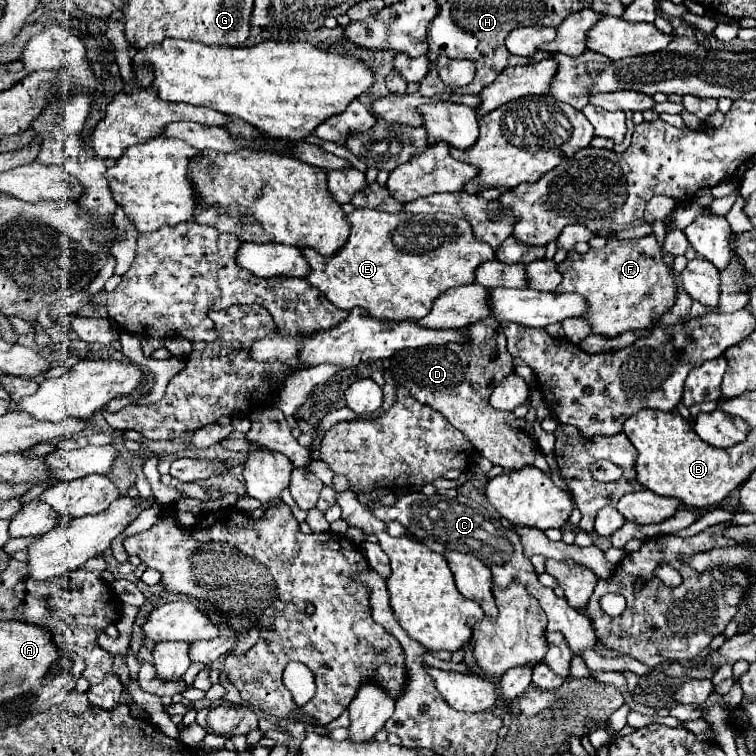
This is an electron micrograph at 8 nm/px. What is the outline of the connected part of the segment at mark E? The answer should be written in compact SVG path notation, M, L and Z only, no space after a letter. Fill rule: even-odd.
M357 209L347 219L351 221L351 235L343 249L339 249L339 253L335 253L333 257L323 257L313 249L303 249L303 255L311 265L311 275L307 275L307 281L315 285L335 307L345 311L361 307L377 319L423 319L431 311L431 305L439 295L459 285L471 285L475 281L475 269L485 261L497 259L493 247L475 239L471 223L453 215L411 213L409 217L407 213L391 215L375 209Z

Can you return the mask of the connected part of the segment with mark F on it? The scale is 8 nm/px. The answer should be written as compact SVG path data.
M655 235L641 239L607 239L605 249L589 249L585 255L575 251L559 265L563 281L557 291L575 291L589 303L585 319L591 321L595 335L617 337L623 331L649 329L675 305L675 283L671 269L663 263Z

